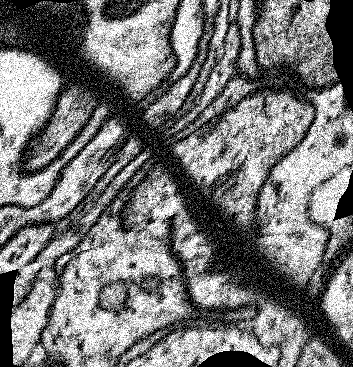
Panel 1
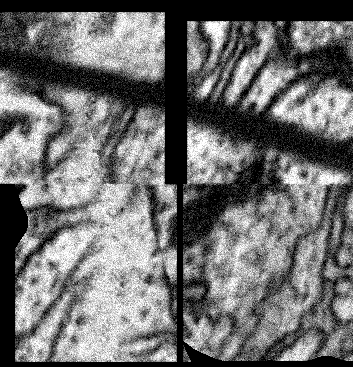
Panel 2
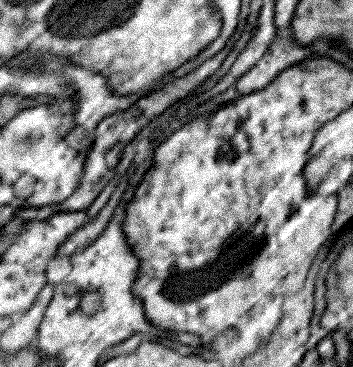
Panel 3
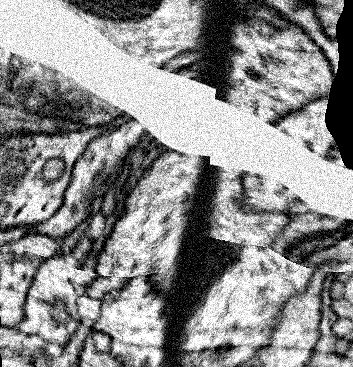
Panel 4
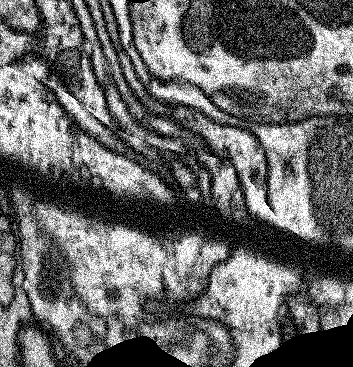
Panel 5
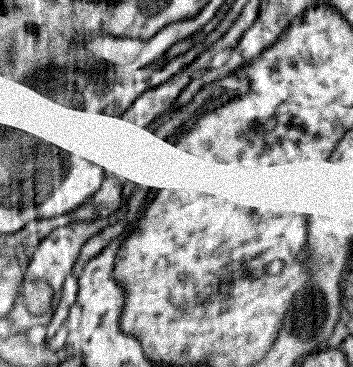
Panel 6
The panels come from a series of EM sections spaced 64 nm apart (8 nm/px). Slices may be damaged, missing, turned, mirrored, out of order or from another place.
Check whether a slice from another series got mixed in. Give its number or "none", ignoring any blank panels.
none

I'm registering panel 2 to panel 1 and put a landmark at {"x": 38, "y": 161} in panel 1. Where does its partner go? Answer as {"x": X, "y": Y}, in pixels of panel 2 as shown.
{"x": 39, "y": 175}

